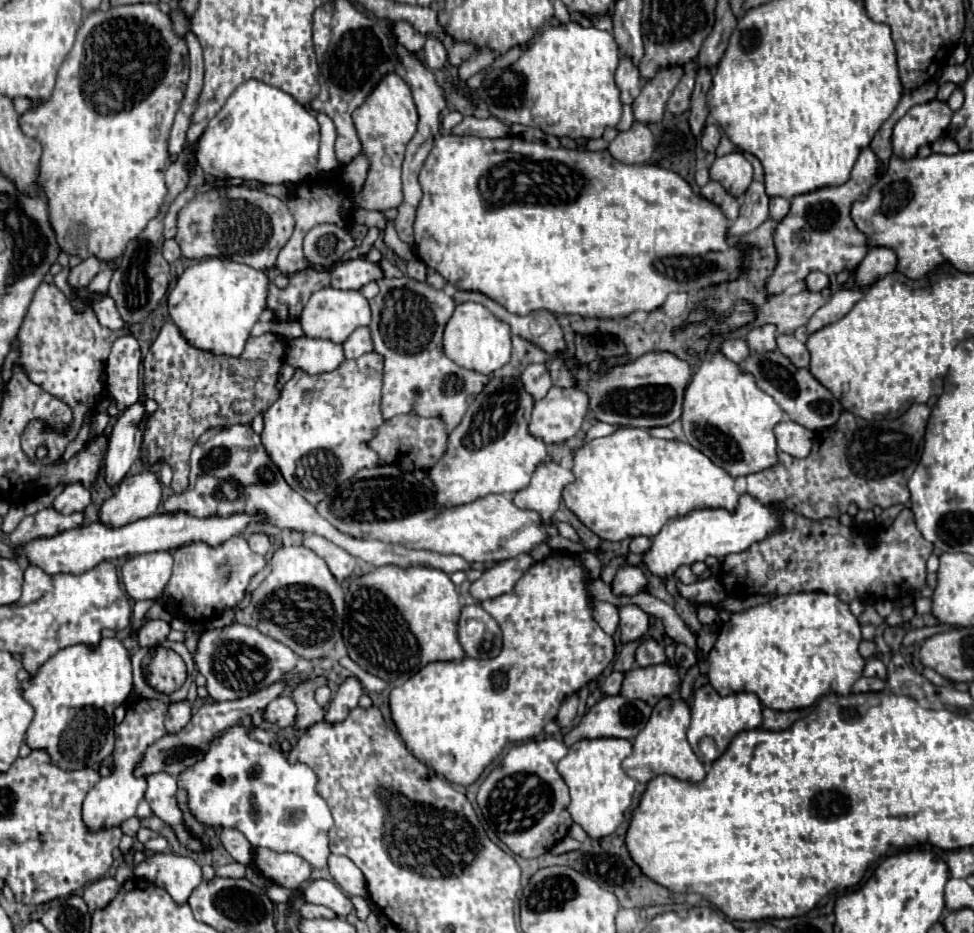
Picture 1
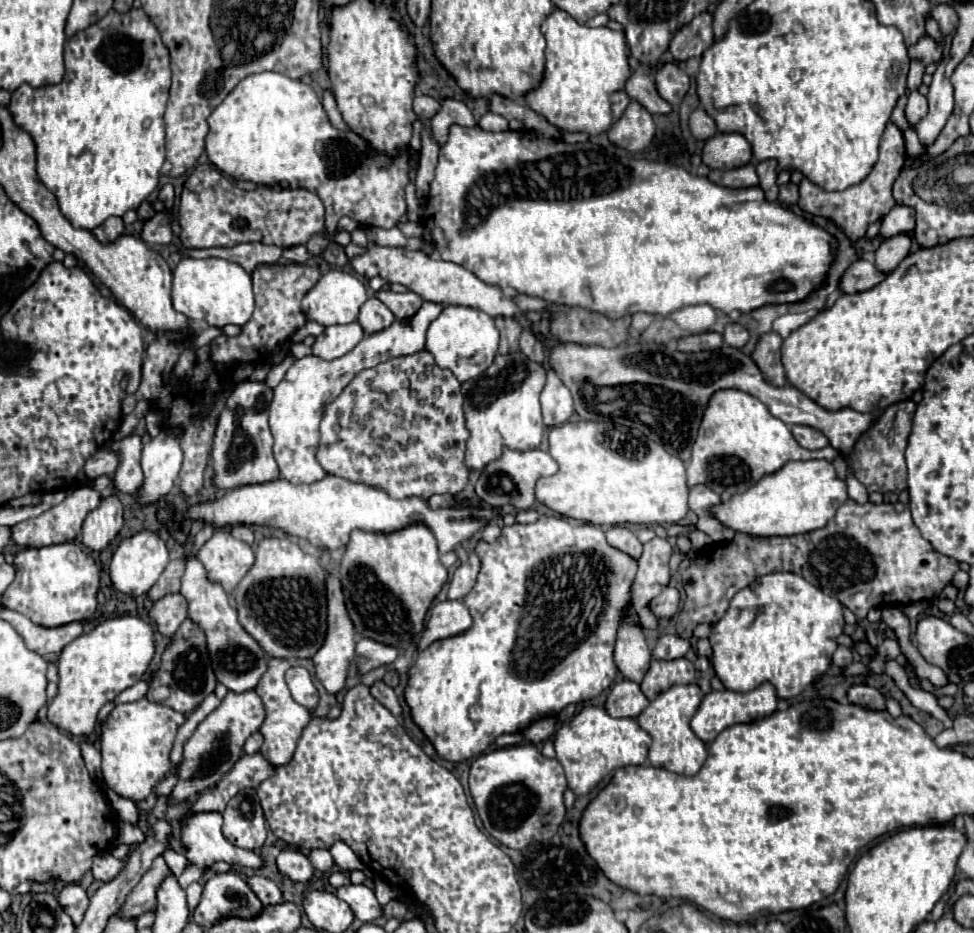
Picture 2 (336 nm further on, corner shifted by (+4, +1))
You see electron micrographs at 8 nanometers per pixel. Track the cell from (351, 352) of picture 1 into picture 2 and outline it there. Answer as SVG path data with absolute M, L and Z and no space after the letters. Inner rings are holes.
M370 296L366 300L366 304L360 308L360 316L358 316L358 324L364 328L366 334L380 332L380 330L388 328L394 320L396 320L396 316L388 310L388 306L374 296Z

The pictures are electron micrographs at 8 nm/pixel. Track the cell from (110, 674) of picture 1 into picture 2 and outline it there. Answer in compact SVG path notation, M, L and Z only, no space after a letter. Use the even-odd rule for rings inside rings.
M116 616L100 622L92 632L74 638L58 658L58 694L48 706L48 720L74 734L88 736L96 726L98 710L122 690L134 686L154 658L154 626L138 616Z

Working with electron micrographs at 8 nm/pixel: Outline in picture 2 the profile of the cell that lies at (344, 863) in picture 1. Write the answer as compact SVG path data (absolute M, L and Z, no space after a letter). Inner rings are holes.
M334 842L332 848L330 848L330 854L332 854L336 866L340 866L346 872L350 872L350 870L362 870L364 868L360 858L354 854L354 850L350 846L346 846L344 842Z

